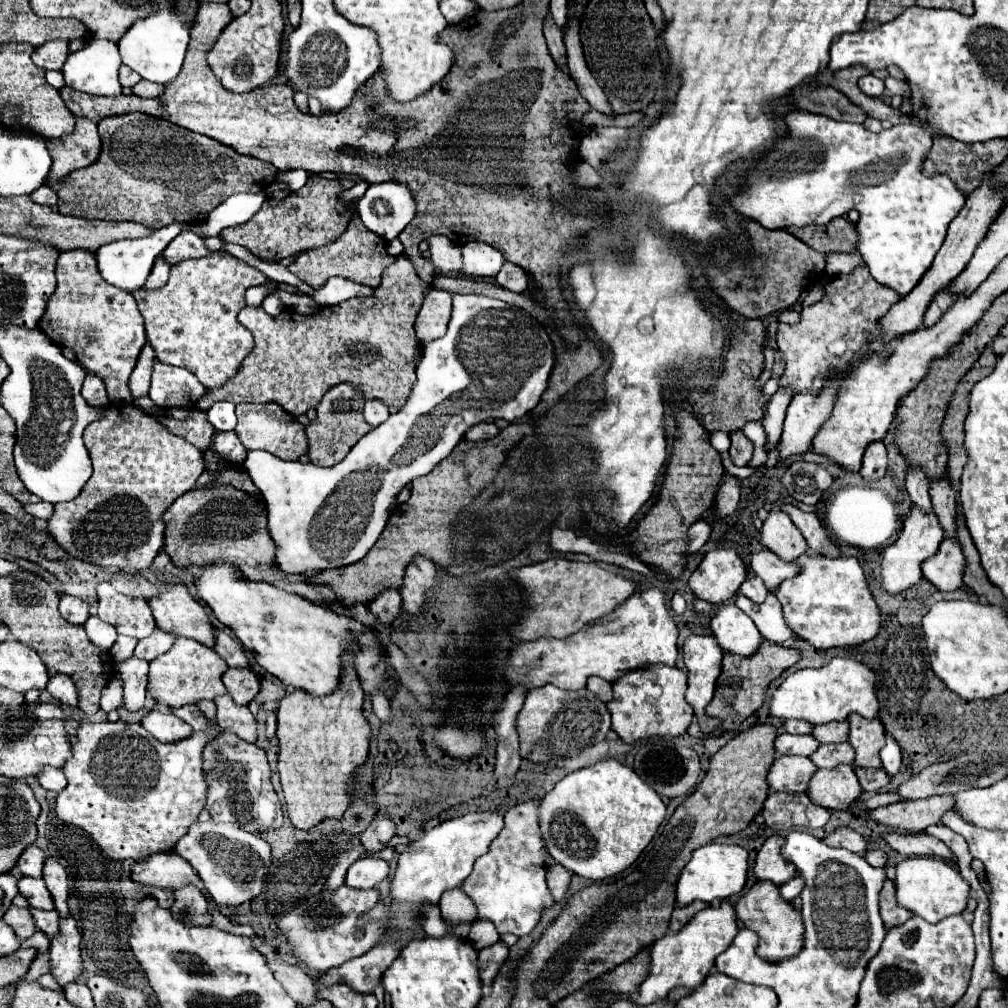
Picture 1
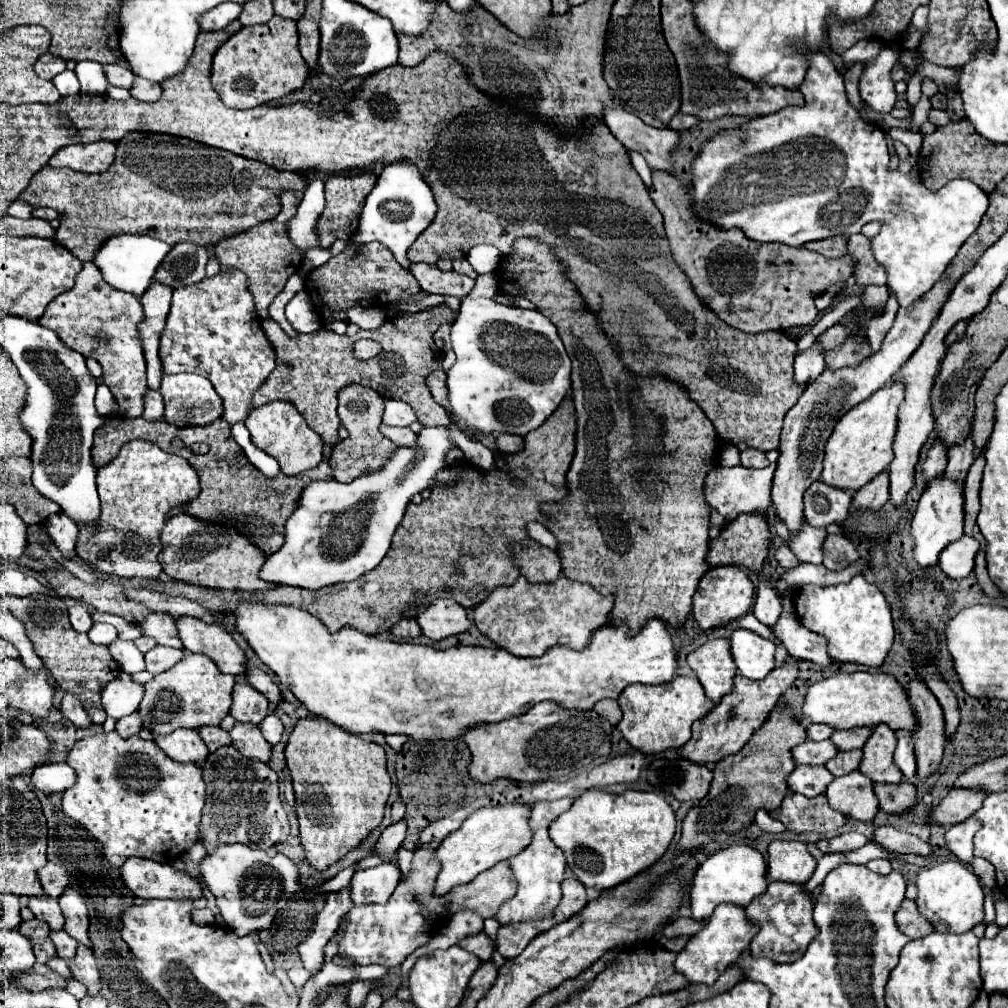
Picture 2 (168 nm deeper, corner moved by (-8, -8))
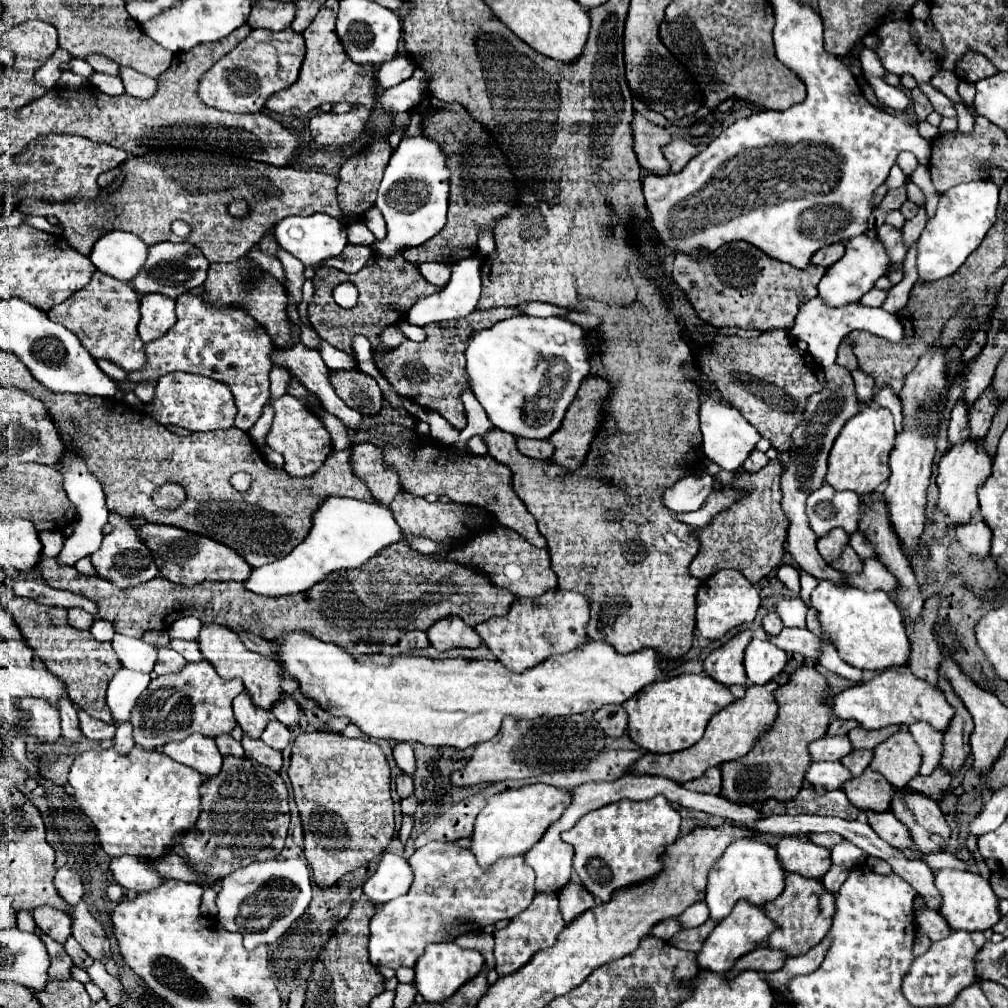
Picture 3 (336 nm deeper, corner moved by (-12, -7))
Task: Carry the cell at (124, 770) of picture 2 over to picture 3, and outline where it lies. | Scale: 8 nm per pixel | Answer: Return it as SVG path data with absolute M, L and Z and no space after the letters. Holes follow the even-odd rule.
M134 745L128 755L120 755L114 747L80 753L70 767L68 783L74 787L72 799L94 823L100 845L112 859L134 855L154 861L170 853L174 841L196 825L204 777L168 759L162 751L146 751Z

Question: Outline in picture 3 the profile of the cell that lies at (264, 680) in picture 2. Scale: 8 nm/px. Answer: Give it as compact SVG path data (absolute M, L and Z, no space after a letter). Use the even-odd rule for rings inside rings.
M284 693L284 695L280 697L280 701L278 701L270 711L272 711L272 715L274 715L280 723L284 723L284 725L288 725L288 727L296 725L298 719L300 719L298 703L294 701L294 697L292 697L290 693Z

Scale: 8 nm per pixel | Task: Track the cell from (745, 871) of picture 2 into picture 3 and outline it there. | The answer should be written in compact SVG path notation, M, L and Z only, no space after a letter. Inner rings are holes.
M752 839L734 841L724 851L724 855L720 857L720 861L710 871L710 877L708 877L708 889L706 889L704 901L710 909L710 919L722 921L732 911L738 899L746 899L748 903L758 907L762 907L768 901L774 901L784 891L784 877L786 873L780 867L776 859L776 851L770 845L752 841Z

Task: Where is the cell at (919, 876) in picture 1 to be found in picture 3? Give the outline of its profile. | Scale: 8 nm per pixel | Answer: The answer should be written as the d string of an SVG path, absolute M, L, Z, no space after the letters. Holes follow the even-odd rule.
M942 869L936 873L936 889L940 891L940 915L948 921L950 929L958 931L986 931L994 927L1000 919L998 913L998 897L994 895L988 879L972 871L958 871L958 869Z

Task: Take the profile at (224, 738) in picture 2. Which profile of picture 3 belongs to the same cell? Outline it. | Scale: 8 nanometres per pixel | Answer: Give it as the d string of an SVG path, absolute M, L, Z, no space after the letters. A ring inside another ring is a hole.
M216 735L214 741L216 741L216 745L218 745L222 755L234 755L234 757L242 757L244 755L242 745L232 735Z

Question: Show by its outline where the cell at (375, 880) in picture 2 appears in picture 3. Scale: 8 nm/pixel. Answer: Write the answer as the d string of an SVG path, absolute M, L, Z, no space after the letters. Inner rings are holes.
M384 853L376 873L364 883L364 895L374 905L384 905L394 897L408 893L412 869L408 861L394 853Z

